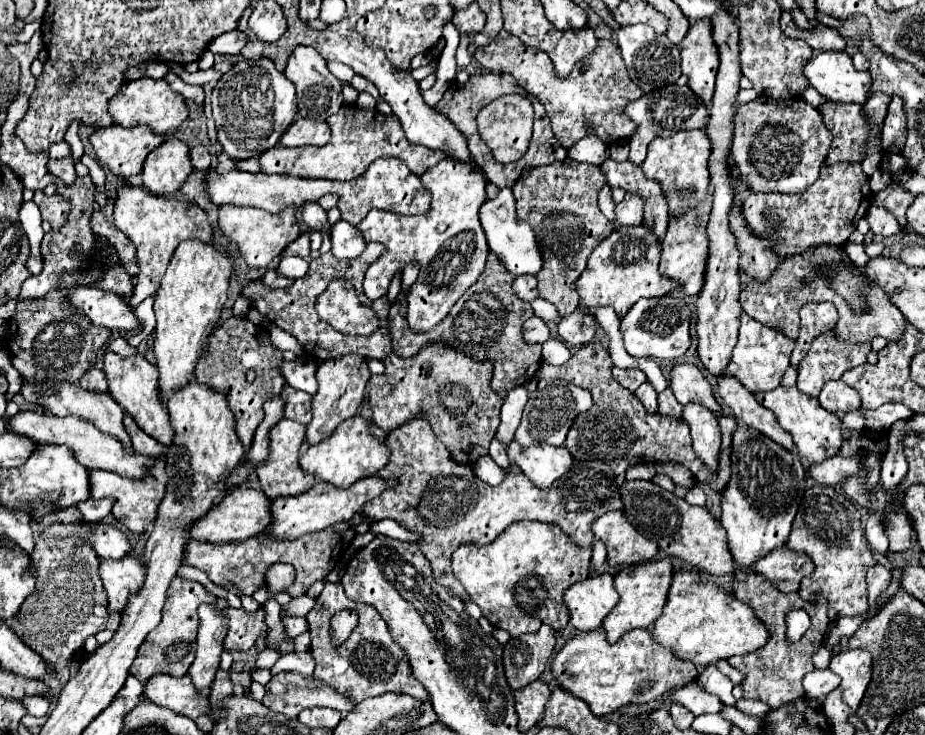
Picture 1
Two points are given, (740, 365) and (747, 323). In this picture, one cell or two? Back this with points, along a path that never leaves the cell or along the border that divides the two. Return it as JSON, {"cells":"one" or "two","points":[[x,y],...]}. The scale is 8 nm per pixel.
{"cells":"one","points":[[740,344]]}

